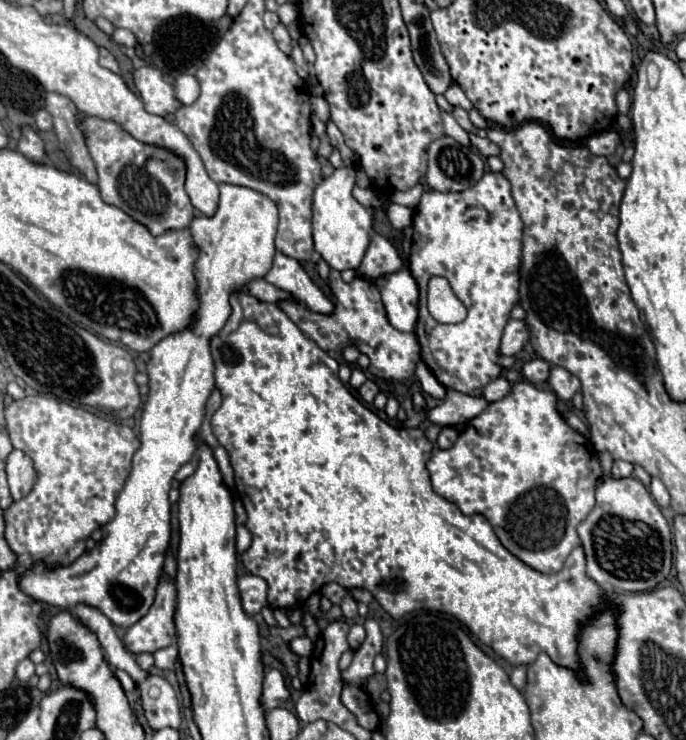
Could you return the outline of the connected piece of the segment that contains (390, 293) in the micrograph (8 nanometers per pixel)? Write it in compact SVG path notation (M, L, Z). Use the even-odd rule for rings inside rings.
M400 269L376 281L390 323L404 333L414 333L418 321L418 283L410 269Z

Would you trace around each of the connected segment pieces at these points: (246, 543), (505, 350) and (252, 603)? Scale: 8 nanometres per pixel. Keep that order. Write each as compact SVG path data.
M238 527L238 537L236 537L236 551L238 553L244 553L248 547L250 547L250 541L252 541L252 535L248 533L246 527Z
M510 319L506 329L504 329L504 335L502 335L500 355L514 355L514 353L518 353L524 347L526 341L528 341L528 327L526 327L526 323Z
M244 573L238 577L238 591L240 591L240 599L242 599L242 607L248 615L258 613L264 605L268 605L266 601L266 589L268 585L264 583L264 579Z

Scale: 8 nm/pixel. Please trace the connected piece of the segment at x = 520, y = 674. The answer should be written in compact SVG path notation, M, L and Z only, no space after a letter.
M518 665L518 667L514 667L514 671L512 671L512 675L510 675L514 687L524 689L524 685L526 685L526 669L528 669L528 665Z

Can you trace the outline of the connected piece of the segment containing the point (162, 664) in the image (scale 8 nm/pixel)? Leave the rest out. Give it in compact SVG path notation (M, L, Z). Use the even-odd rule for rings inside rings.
M174 645L166 647L166 649L160 649L154 653L154 659L156 659L156 667L158 669L172 669L174 667L174 661L178 657L178 649Z

